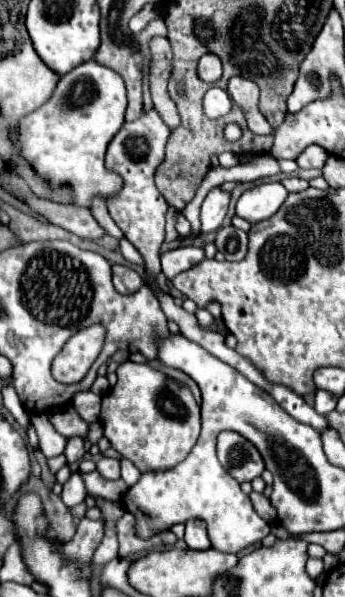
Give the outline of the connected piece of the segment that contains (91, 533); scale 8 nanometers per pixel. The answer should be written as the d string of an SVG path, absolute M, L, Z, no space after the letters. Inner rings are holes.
M80 519L76 537L70 543L60 543L60 551L80 563L90 563L96 547L104 537L104 523L92 519Z

